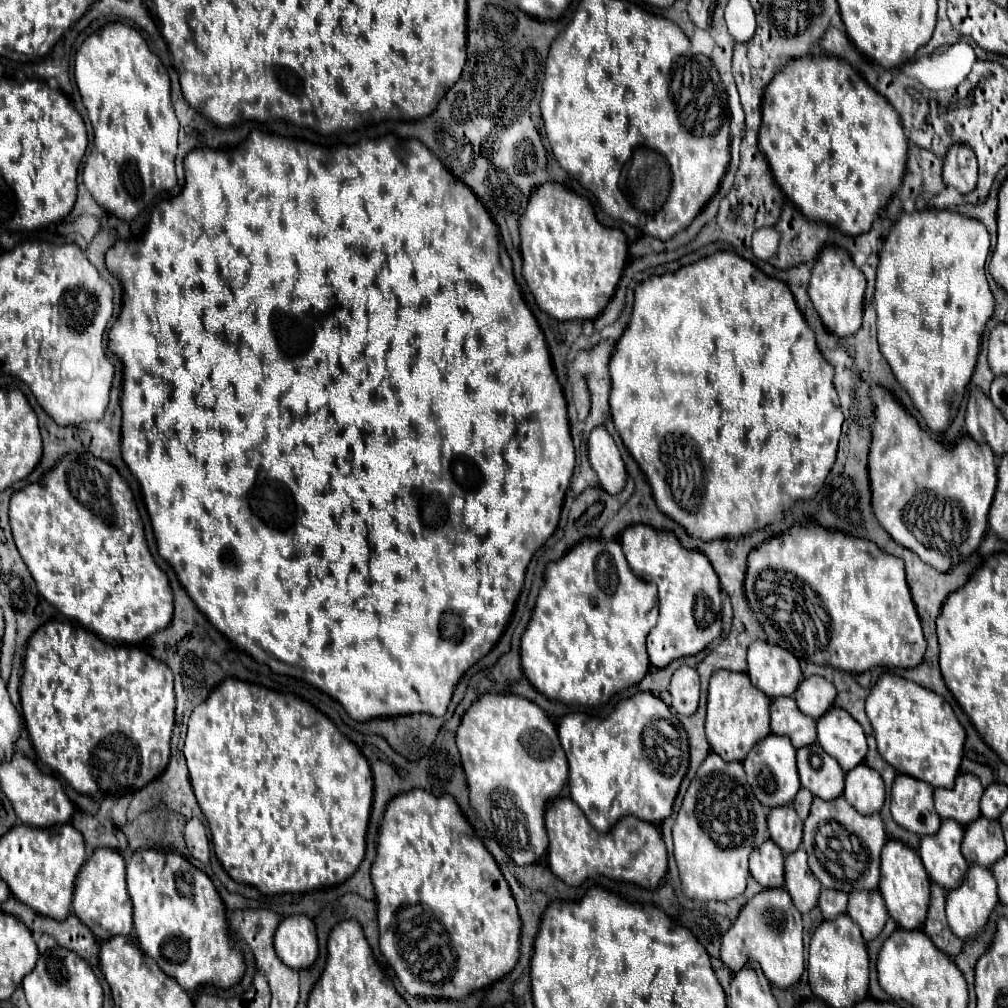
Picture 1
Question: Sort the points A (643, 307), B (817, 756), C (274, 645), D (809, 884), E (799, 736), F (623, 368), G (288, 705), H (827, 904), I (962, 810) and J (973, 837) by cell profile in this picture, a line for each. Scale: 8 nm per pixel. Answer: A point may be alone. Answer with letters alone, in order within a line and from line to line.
A F
B
C
D
E
G
H
I
J

